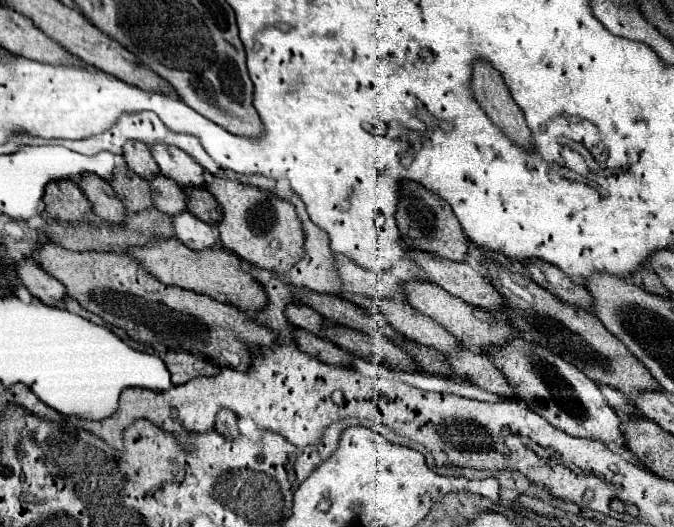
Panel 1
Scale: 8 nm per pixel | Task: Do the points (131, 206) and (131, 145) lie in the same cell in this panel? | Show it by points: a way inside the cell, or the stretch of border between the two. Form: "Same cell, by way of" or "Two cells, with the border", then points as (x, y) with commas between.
Two cells, with the border (127, 167), (130, 168), (131, 171), (134, 171), (138, 176), (141, 176), (143, 179), (149, 181)

